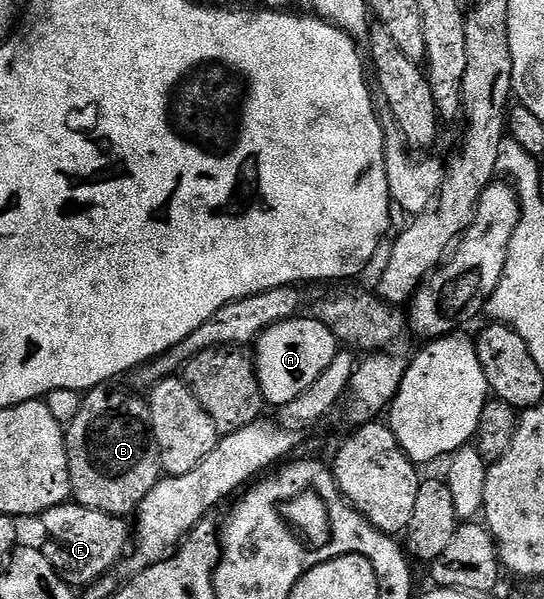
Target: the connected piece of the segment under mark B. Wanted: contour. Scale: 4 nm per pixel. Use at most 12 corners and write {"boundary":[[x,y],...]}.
{"boundary":[[95,388],[65,427],[77,505],[130,516],[160,480],[150,407]]}

